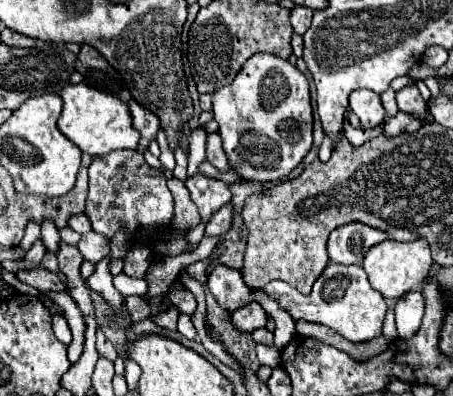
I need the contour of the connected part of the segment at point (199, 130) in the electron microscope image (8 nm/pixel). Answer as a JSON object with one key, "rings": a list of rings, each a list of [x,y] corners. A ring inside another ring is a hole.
{"rings":[[[197,125],[191,129],[189,137],[189,175],[193,175],[199,165],[205,161],[205,143],[207,143],[207,131],[203,125]]]}

